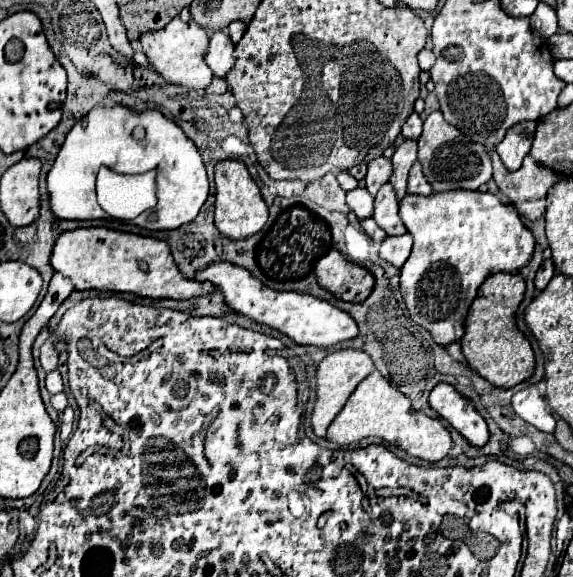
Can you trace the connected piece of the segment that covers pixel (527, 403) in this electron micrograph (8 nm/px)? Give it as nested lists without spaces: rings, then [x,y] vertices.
[[[530,384],[528,388],[516,392],[512,396],[514,412],[526,420],[528,424],[536,426],[542,432],[554,432],[556,420],[550,410],[546,410],[546,398],[540,396],[538,384]]]

